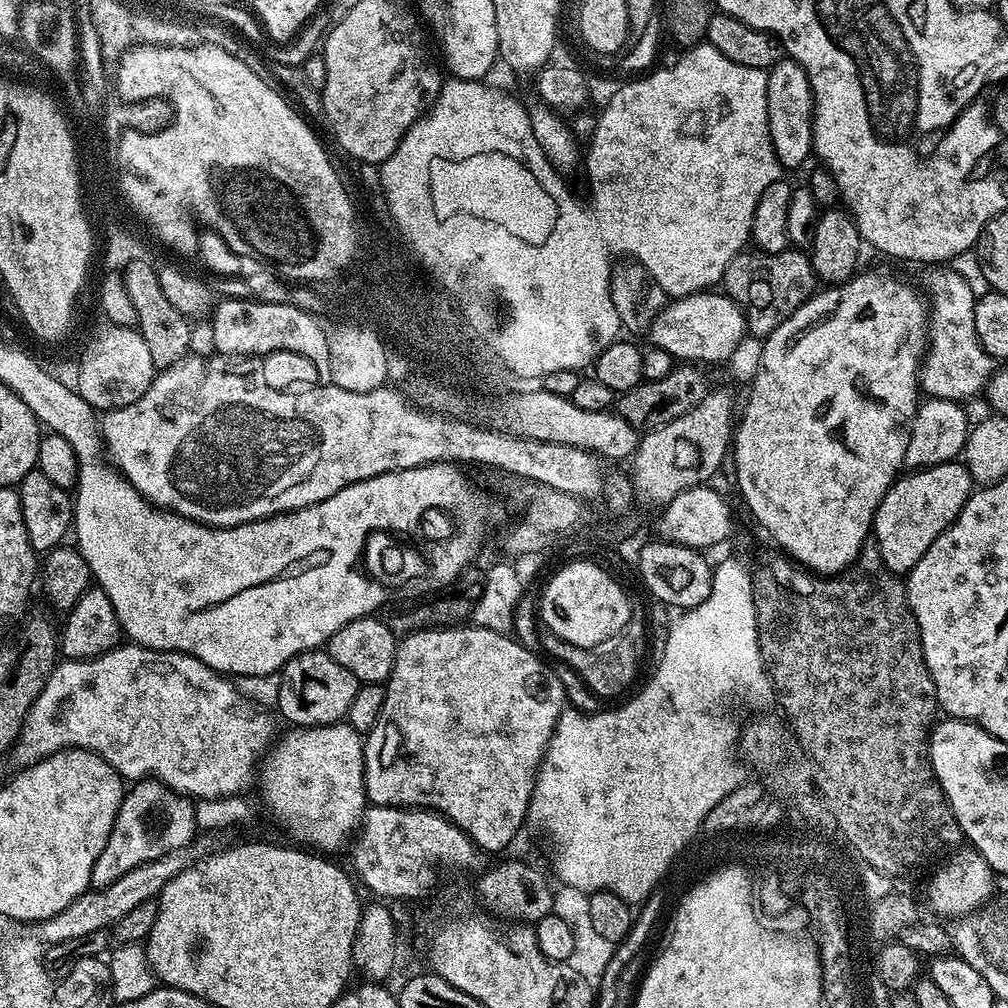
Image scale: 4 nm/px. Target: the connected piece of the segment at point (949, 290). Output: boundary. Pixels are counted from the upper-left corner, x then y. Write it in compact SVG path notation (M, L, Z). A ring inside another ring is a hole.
M936 266L924 280L926 294L926 351L918 368L918 388L925 397L934 400L955 400L963 402L969 396L979 396L985 391L987 382L994 371L994 361L986 350L982 350L982 342L978 342L978 334L974 330L974 306L977 297L971 293L958 273L948 266Z

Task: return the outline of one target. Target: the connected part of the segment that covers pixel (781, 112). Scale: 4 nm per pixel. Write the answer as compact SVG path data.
M782 58L773 68L767 69L766 82L766 114L770 126L770 142L774 146L774 154L778 158L781 169L796 168L812 151L812 91L806 78L806 70L797 60Z

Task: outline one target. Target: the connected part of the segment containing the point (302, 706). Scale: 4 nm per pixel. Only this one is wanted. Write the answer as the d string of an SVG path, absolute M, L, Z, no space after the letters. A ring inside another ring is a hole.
M327 650L299 652L291 656L278 675L280 689L276 708L289 720L289 725L301 728L341 723L347 717L350 702L354 702L354 694L358 694L361 686L350 670L330 658Z

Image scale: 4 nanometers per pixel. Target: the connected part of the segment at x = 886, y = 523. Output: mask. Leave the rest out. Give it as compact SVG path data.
M960 462L935 464L901 475L892 483L872 517L872 532L884 565L897 574L911 572L922 554L958 518L973 491L973 478Z

